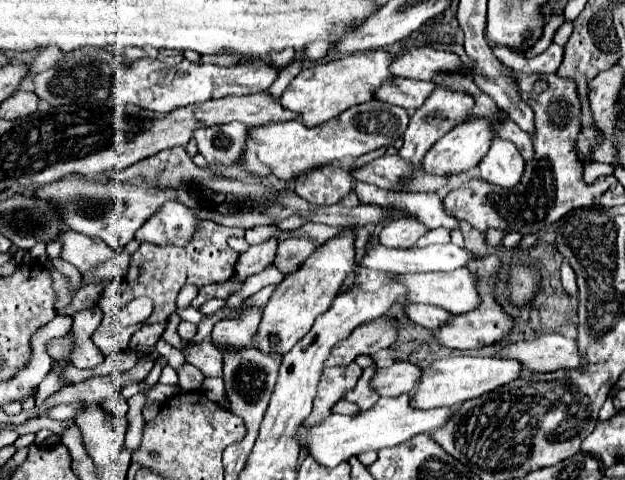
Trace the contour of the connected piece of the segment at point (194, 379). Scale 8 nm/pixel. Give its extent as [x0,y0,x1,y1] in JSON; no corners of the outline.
[177,364,205,392]

